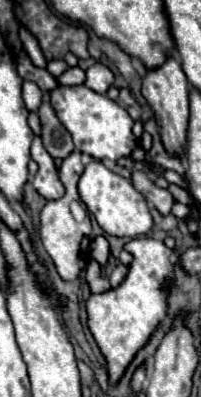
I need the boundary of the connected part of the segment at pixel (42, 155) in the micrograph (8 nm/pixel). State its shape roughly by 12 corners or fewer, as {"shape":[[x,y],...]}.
{"shape":[[40,137],[32,141],[32,159],[40,165],[36,191],[48,201],[64,195],[54,159]]}

